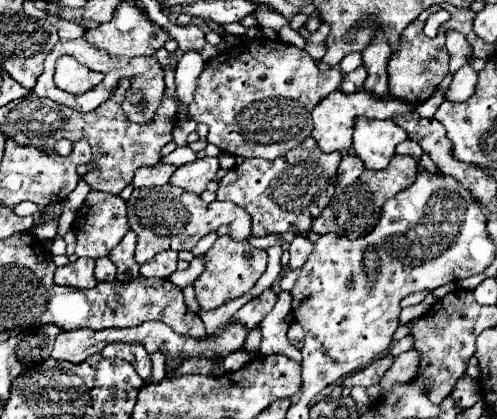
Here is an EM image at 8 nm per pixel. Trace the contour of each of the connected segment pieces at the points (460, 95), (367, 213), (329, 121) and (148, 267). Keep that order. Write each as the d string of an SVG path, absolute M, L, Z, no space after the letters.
M465 64L453 74L453 80L449 84L445 98L449 102L465 102L469 96L473 96L475 84L477 84L477 72L469 64Z
M355 154L343 156L337 172L337 192L331 198L331 204L317 216L313 222L313 232L317 234L329 234L339 232L347 238L361 238L369 234L379 218L381 218L381 206L387 198L393 198L397 192L409 188L415 182L417 176L417 162L409 156L393 156L389 166L385 170L365 170L363 162Z
M359 90L353 94L343 94L343 92L331 92L331 96L327 96L325 100L321 100L317 104L317 108L313 110L313 132L311 136L317 140L319 148L323 152L347 152L353 146L353 124L359 116L367 116L367 118L379 118L379 120L387 120L393 114L403 114L413 110L413 104L405 104L397 98L389 98L389 100L381 100L377 96L373 96L371 92Z
M167 250L157 254L153 260L141 266L141 276L147 278L169 278L177 270L177 252Z

